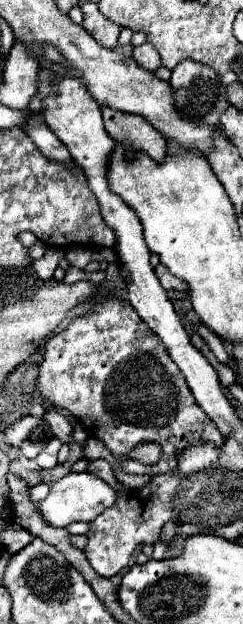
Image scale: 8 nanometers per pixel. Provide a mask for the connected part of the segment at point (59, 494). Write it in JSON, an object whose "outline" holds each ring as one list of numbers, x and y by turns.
{"outline":[[71,472,59,482,51,486,51,492,45,500,41,500,37,506,43,514,43,518,51,526,69,526,73,522,91,522,95,520,103,510,107,510,111,504,119,500,119,494,115,488,111,488,107,482,103,482,99,476,93,476,91,472]]}

